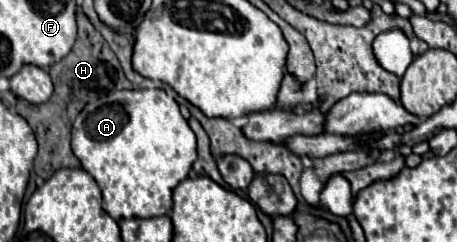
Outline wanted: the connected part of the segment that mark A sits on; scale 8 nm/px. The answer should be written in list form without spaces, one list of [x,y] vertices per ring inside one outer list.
[[[163,89],[113,91],[105,97],[89,101],[73,121],[71,147],[81,167],[97,181],[103,193],[103,209],[115,219],[159,217],[173,207],[173,189],[187,177],[197,159],[197,141],[189,123],[183,119],[179,105]]]

